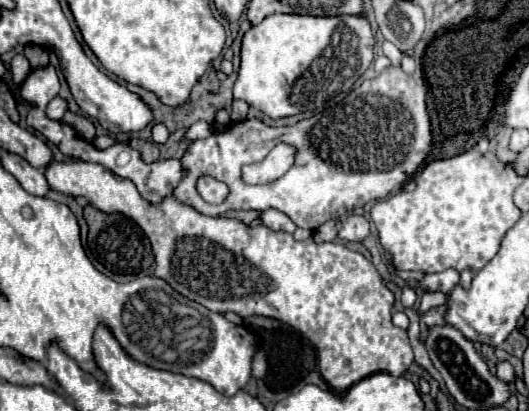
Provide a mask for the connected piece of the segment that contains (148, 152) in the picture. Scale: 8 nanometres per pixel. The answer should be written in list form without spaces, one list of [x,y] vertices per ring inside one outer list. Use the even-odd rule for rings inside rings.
[[[135,138],[135,140],[131,140],[131,146],[133,146],[137,152],[141,152],[141,158],[143,158],[145,162],[155,162],[155,160],[159,158],[159,148],[157,148],[157,144],[153,144],[153,142]]]

